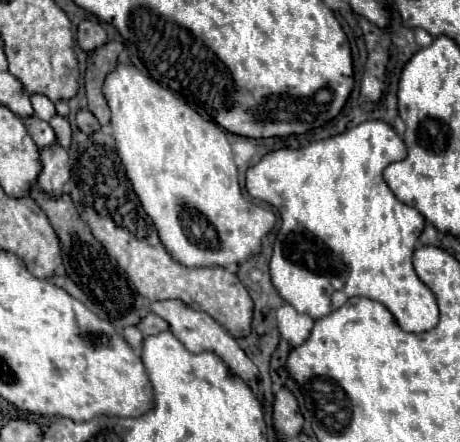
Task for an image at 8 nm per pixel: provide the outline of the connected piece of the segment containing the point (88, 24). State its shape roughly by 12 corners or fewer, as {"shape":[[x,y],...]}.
{"shape":[[83,20],[79,46],[91,54],[107,44],[107,32],[95,20]]}

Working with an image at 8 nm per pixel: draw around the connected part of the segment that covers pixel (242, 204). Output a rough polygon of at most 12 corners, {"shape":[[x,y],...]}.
{"shape":[[133,64],[103,94],[127,178],[187,268],[259,254],[229,132]]}

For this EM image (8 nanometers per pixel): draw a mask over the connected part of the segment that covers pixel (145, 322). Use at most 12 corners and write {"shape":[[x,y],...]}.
{"shape":[[147,314],[139,322],[143,336],[169,330],[157,314]]}

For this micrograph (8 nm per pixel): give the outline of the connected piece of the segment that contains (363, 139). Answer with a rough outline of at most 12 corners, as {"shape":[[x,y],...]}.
{"shape":[[379,120],[247,170],[275,206],[271,282],[313,320],[363,296],[439,322],[425,218]]}

